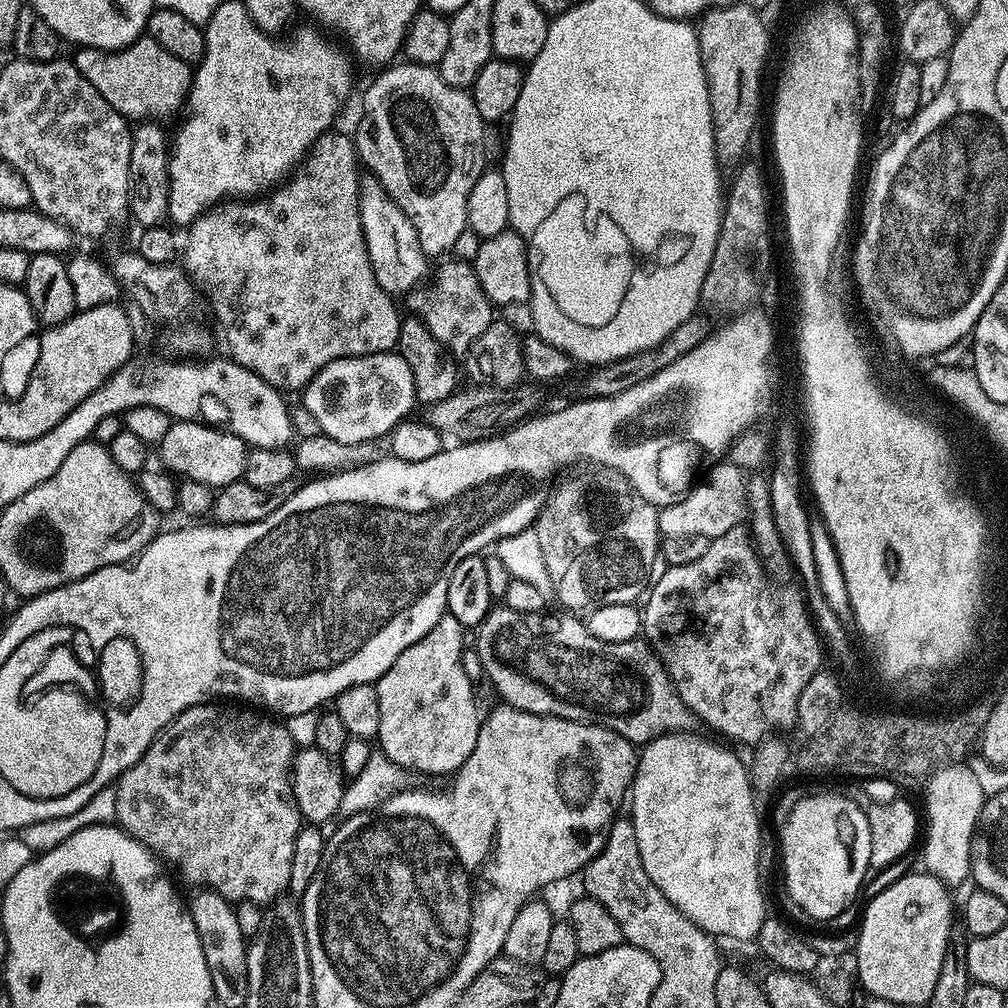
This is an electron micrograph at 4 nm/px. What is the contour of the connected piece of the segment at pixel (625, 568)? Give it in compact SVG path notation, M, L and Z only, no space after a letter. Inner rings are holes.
M617 472L596 475L600 476L576 476L566 481L557 492L555 489L534 525L538 543L542 545L542 562L546 562L555 599L560 599L564 607L561 609L576 614L580 614L583 608L593 610L615 604L635 605L649 587L648 571L652 563L657 562L658 549L661 547L657 505L643 500Z

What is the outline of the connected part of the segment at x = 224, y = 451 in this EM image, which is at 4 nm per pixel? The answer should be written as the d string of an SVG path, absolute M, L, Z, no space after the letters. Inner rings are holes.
M194 420L174 422L158 446L160 460L164 463L161 465L167 471L185 480L207 484L213 490L225 488L230 482L243 477L249 451L249 445L233 432Z

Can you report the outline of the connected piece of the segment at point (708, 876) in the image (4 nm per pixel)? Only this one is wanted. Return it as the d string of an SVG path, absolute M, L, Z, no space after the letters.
M672 730L659 736L649 744L643 745L636 761L636 777L632 779L630 789L630 804L632 813L630 819L634 826L634 834L638 842L638 854L642 858L642 866L646 874L650 874L650 882L666 894L668 901L692 923L696 923L703 931L715 938L729 936L732 940L748 940L759 937L762 922L766 919L764 912L764 892L760 889L760 868L756 863L760 860L760 812L756 809L757 797L754 795L752 778L749 769L731 752L720 744L711 744L700 736L687 736L684 730Z

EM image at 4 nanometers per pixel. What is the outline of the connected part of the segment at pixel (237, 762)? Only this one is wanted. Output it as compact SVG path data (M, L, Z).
M205 702L195 704L193 708L188 708L182 714L175 716L157 734L154 742L142 754L142 758L134 766L125 770L120 775L120 779L115 781L115 823L128 835L134 837L139 844L147 846L153 856L159 858L165 865L173 864L190 883L200 884L196 886L203 886L205 889L217 892L222 898L233 902L249 900L261 906L268 906L288 892L290 858L294 858L294 842L302 827L302 817L292 793L291 778L292 762L298 751L298 744L292 741L291 734L279 724L281 723L279 719L263 711L260 712L255 712L252 706L237 706L232 702Z

